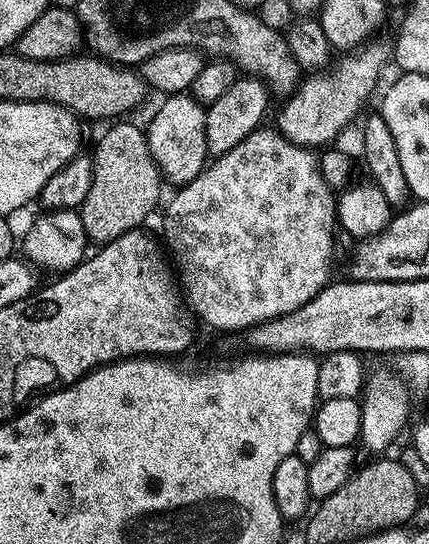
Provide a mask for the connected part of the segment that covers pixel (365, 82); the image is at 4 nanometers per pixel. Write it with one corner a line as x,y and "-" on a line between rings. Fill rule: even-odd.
369,41
349,50
341,54
344,56
340,60
337,58
323,69
309,74
285,98
288,100
276,119
275,130
298,147
324,149
335,144
332,142
351,125
352,118
365,110
364,102
375,93
376,86
377,91
381,86
380,74
383,73
384,66
390,63
390,47
389,44
387,47
384,43
376,42

